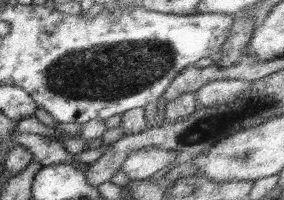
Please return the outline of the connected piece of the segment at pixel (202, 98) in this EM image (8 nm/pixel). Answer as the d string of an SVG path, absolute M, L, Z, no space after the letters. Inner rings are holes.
M217 80L204 84L196 91L198 106L230 104L242 96L242 90L250 88L249 80Z

